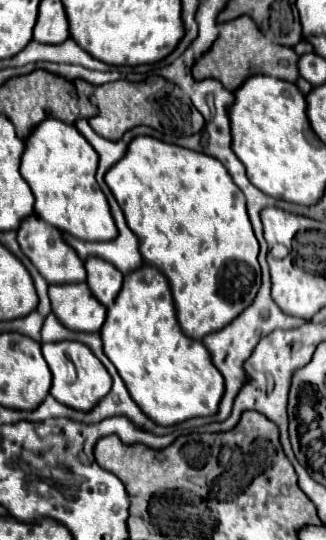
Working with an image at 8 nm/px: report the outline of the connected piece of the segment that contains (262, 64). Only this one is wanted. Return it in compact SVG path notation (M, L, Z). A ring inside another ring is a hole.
M240 16L230 22L218 24L218 38L206 50L200 58L196 58L192 66L192 76L196 80L204 78L216 78L220 80L230 92L234 92L248 76L252 74L266 74L266 76L276 76L286 82L296 82L298 74L298 54L292 48L284 48L278 44L272 44L264 38L264 34L258 30L254 20L250 16Z

